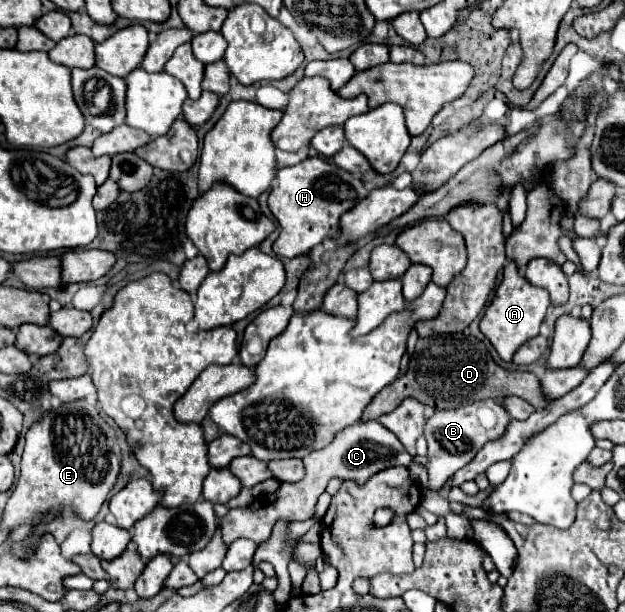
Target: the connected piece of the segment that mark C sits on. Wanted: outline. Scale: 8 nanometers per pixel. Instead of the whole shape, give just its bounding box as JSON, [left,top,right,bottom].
[221,421,412,545]

